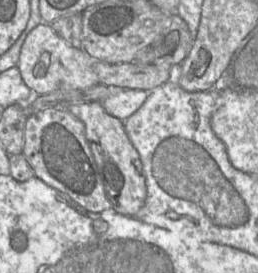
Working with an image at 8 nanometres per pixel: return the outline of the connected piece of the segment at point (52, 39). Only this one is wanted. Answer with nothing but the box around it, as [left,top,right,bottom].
[17,22,99,95]

